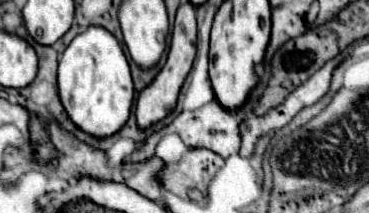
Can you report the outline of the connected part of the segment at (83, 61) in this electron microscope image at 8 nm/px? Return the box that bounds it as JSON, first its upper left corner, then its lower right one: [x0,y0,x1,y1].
[59,25,133,137]

